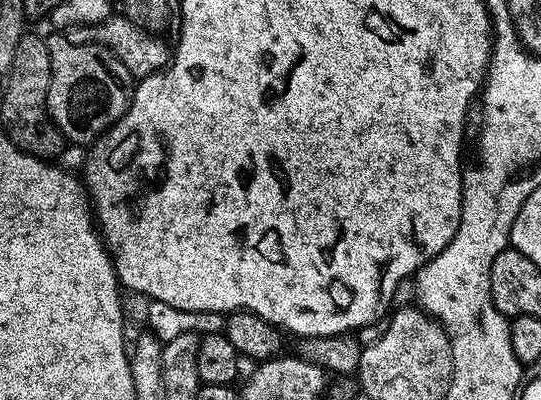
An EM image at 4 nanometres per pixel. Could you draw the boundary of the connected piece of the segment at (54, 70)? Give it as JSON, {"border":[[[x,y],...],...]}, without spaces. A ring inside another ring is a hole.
{"border":[[[67,35],[55,36],[59,37],[46,38],[51,60],[47,109],[68,142],[76,141],[77,144],[87,147],[100,140],[112,125],[127,114],[127,109],[131,106],[133,78],[125,63],[121,63],[121,59],[117,59],[110,49],[94,43],[84,43],[78,39],[70,41]]]}

